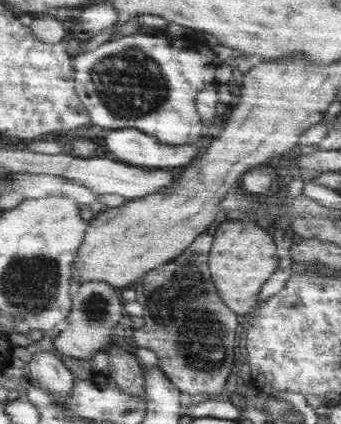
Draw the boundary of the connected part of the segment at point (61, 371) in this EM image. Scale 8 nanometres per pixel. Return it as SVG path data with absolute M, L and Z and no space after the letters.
M38 352L32 356L28 364L32 374L30 378L32 384L50 388L56 396L62 396L62 400L70 398L76 386L76 378L60 356L56 356L54 352Z

